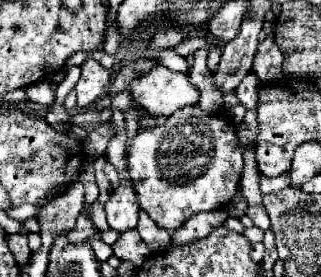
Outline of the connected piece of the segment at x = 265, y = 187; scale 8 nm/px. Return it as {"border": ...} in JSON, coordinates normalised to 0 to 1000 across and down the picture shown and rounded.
{"border":[[[810,628],[810,686],[816,700],[841,700],[841,693],[866,693],[879,679],[891,679],[897,657],[891,657],[891,628],[879,635],[860,635],[860,643],[835,643],[822,628]]]}

